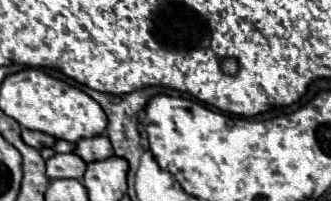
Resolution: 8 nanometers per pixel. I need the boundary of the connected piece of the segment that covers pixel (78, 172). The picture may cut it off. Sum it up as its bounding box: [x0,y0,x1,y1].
[47,152,87,178]

